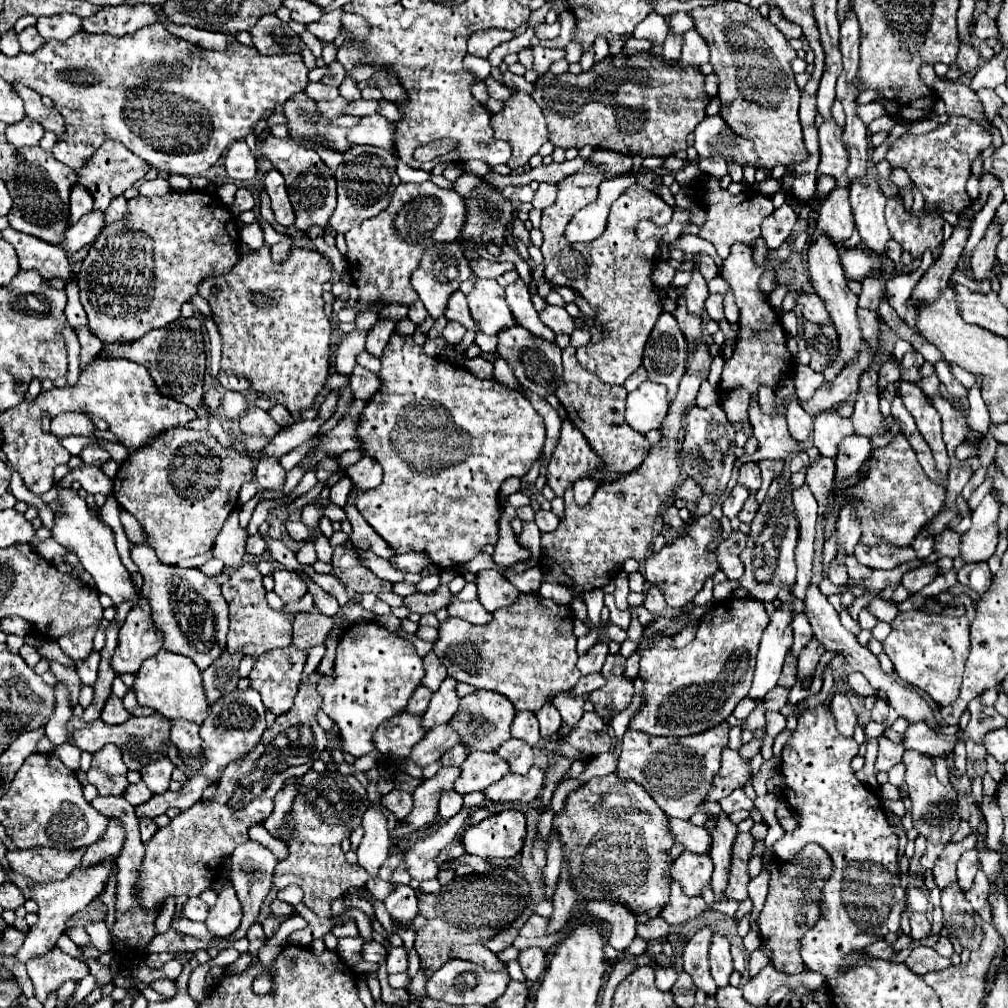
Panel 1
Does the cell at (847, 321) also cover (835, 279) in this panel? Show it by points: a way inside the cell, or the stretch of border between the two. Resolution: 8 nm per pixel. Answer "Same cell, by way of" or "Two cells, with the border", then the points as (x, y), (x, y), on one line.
Same cell, by way of (840, 300)

